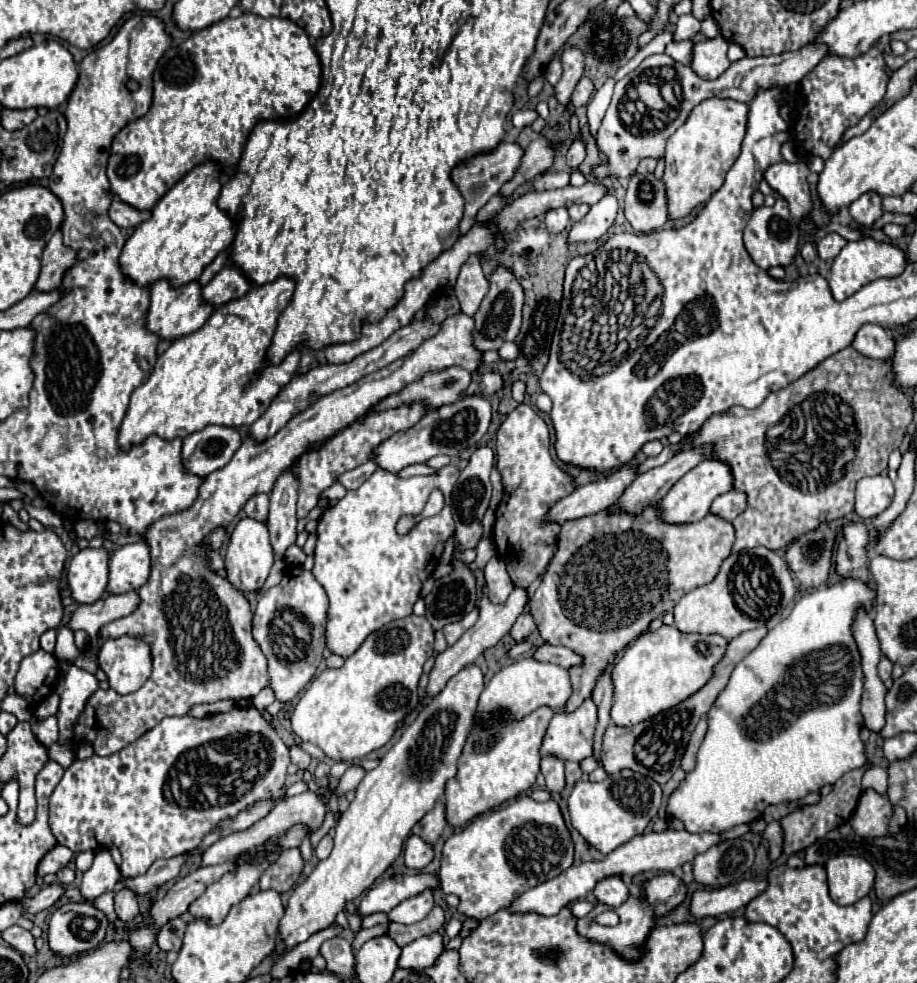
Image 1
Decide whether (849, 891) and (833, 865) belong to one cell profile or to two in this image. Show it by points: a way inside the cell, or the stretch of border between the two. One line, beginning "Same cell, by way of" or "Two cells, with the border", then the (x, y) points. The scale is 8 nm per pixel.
Same cell, by way of (847, 891)

